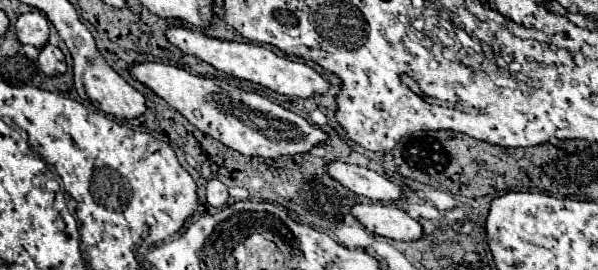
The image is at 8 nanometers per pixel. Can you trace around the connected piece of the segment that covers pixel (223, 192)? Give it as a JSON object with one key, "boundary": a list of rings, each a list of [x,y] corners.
{"boundary":[[[210,179],[206,185],[206,201],[212,207],[222,207],[228,201],[228,187],[218,179]]]}

